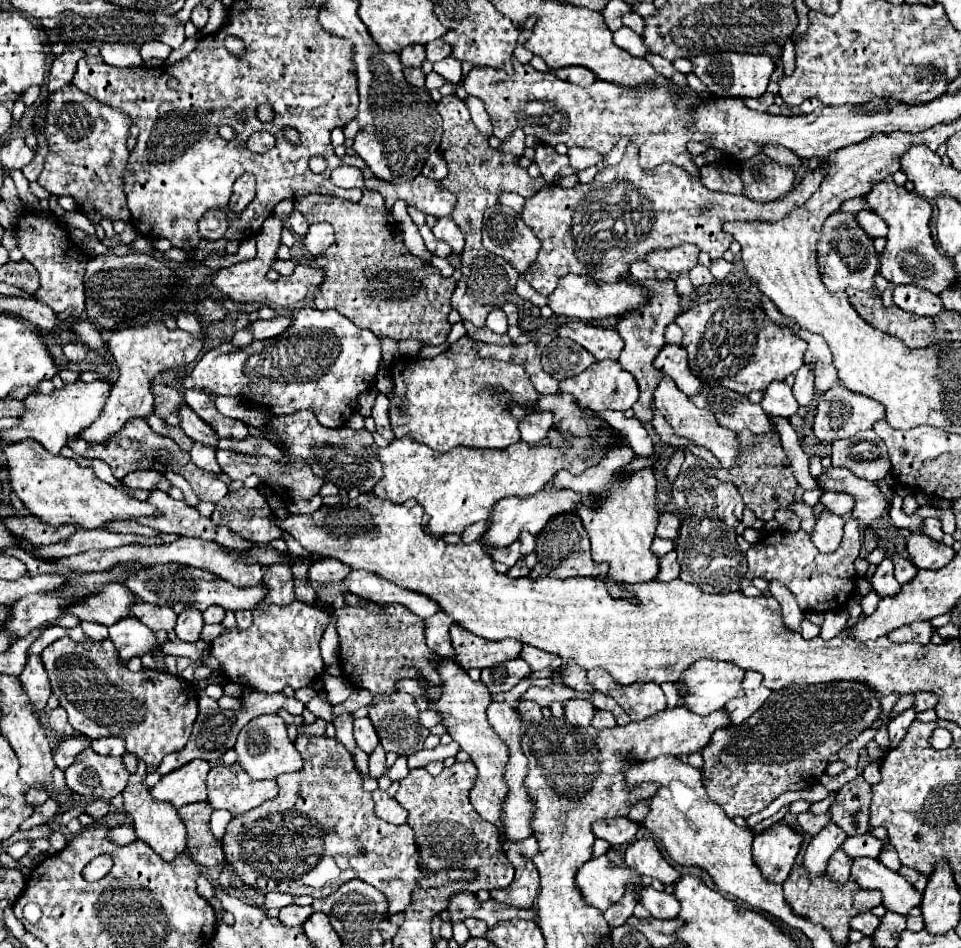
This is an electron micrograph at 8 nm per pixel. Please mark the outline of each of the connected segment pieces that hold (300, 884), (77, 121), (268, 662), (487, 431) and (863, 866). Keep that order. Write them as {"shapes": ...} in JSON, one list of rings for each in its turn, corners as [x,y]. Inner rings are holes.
{"shapes":[[[[297,735],[295,747],[301,753],[305,767],[297,773],[277,777],[279,795],[271,801],[265,801],[253,811],[237,815],[227,825],[225,833],[225,859],[233,867],[237,879],[255,889],[259,895],[271,891],[289,893],[289,895],[309,895],[313,899],[323,899],[333,895],[345,881],[361,879],[381,891],[387,899],[389,909],[385,915],[403,913],[413,901],[415,887],[431,889],[441,887],[451,881],[473,881],[477,875],[467,869],[451,869],[427,873],[419,865],[419,849],[415,843],[413,829],[409,825],[387,825],[373,813],[371,793],[363,789],[363,779],[355,769],[349,751],[327,735]]],[[[65,85],[49,93],[47,103],[43,133],[49,143],[49,153],[37,183],[51,195],[73,197],[93,225],[99,225],[101,219],[129,221],[131,213],[123,193],[123,171],[129,159],[125,145],[131,127],[129,117],[123,111],[93,101],[75,85]]],[[[295,601],[291,605],[259,603],[253,609],[253,625],[247,631],[235,627],[221,633],[213,641],[211,653],[219,659],[227,679],[237,685],[247,685],[265,693],[279,693],[287,685],[301,689],[309,687],[323,675],[325,665],[321,659],[319,641],[327,625],[329,613],[315,605],[301,601]]],[[[461,337],[439,357],[393,359],[387,371],[393,381],[387,399],[391,401],[389,417],[395,437],[409,435],[435,451],[449,451],[459,445],[505,449],[517,443],[521,435],[517,419],[509,413],[509,402],[532,406],[539,398],[523,366],[479,357],[469,337]],[[503,393],[511,399],[507,401]]],[[[855,859],[851,867],[851,877],[863,889],[879,889],[883,893],[883,905],[889,911],[909,915],[913,907],[919,907],[923,895],[899,873],[887,869],[877,859]]]]}

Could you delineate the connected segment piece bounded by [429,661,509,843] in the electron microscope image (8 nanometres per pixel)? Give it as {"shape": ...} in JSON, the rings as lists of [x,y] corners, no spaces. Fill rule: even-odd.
{"shape":[[[439,661],[439,663],[441,663],[439,675],[443,679],[441,689],[445,693],[439,701],[431,701],[429,707],[443,713],[443,725],[447,727],[449,735],[453,737],[453,741],[457,741],[461,745],[463,751],[467,751],[471,755],[471,761],[479,769],[475,787],[471,789],[471,803],[485,821],[493,823],[499,829],[501,843],[505,843],[507,837],[505,837],[501,815],[503,815],[505,797],[509,793],[509,785],[505,783],[505,765],[509,759],[509,747],[505,745],[505,741],[501,741],[501,737],[497,737],[497,733],[493,731],[493,727],[487,721],[485,711],[491,703],[491,693],[481,681],[473,681],[467,675],[467,671],[463,671],[457,663],[453,663],[453,661]]]}

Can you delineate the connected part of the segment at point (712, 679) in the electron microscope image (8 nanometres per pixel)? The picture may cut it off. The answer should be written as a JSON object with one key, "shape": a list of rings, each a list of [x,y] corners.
{"shape":[[[705,659],[705,661],[697,661],[695,665],[691,665],[685,673],[683,673],[683,679],[677,685],[679,693],[681,693],[681,703],[691,709],[693,713],[697,715],[709,715],[717,709],[723,709],[723,705],[727,701],[731,701],[733,697],[741,697],[743,693],[743,675],[745,671],[733,663],[727,663],[727,661],[711,661],[711,659]]]}

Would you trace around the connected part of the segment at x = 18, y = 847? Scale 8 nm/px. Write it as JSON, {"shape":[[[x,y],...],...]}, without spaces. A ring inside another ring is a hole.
{"shape":[[[20,840],[14,843],[12,846],[5,849],[5,852],[12,856],[14,859],[20,859],[27,854],[31,849],[30,842],[28,840]]]}

